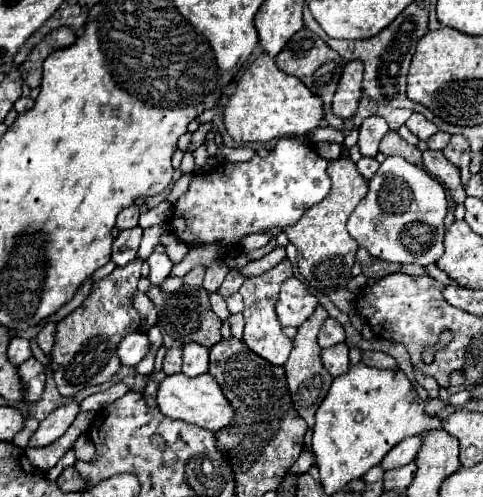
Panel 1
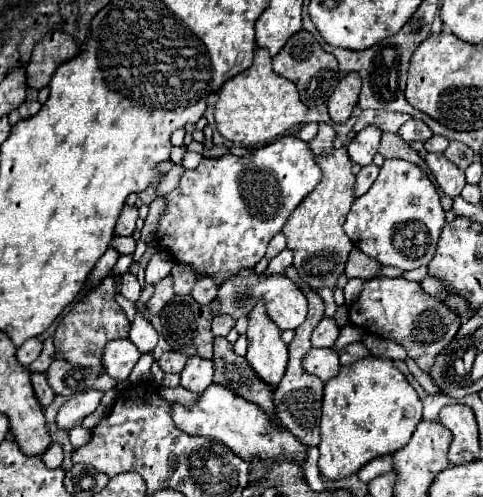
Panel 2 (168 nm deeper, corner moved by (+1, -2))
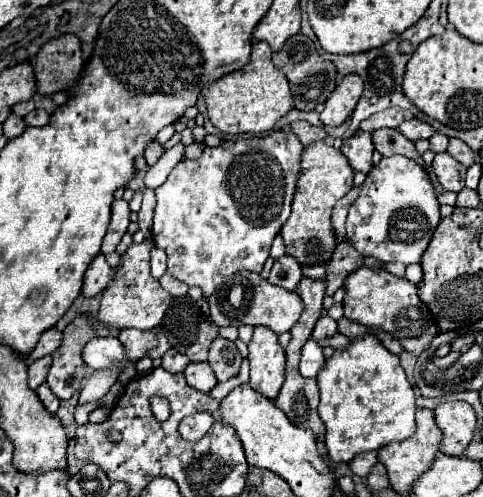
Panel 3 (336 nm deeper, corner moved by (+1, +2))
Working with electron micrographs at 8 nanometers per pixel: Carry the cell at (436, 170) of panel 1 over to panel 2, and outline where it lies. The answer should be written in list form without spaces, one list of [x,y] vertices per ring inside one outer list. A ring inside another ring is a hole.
[[[427,154],[425,156],[425,164],[427,164],[427,168],[435,176],[437,184],[441,186],[441,190],[447,196],[457,198],[461,194],[461,190],[465,186],[465,174],[463,174],[463,170],[459,170],[443,154]]]

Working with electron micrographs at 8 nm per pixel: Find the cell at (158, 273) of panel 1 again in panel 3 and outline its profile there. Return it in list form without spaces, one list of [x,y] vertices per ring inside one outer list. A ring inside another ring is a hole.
[[[153,246],[153,250],[151,250],[151,276],[161,278],[165,274],[165,268],[167,268],[165,252],[161,248]]]

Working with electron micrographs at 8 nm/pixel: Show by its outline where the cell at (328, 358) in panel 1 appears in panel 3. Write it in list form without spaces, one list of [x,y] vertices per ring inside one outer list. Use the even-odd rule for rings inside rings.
[[[307,340],[307,344],[301,350],[301,362],[299,362],[299,370],[301,376],[305,378],[315,378],[317,372],[325,366],[325,358],[323,358],[323,348],[315,342],[315,340]]]

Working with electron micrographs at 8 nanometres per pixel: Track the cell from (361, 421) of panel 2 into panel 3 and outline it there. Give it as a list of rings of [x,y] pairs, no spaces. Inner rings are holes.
[[[373,334],[353,338],[347,350],[337,350],[331,358],[327,358],[325,368],[321,368],[317,376],[319,384],[319,416],[325,422],[327,436],[325,444],[329,450],[331,460],[335,462],[351,462],[359,452],[367,450],[379,450],[385,444],[401,442],[413,436],[415,432],[415,392],[409,384],[401,364],[399,356],[391,354]]]

